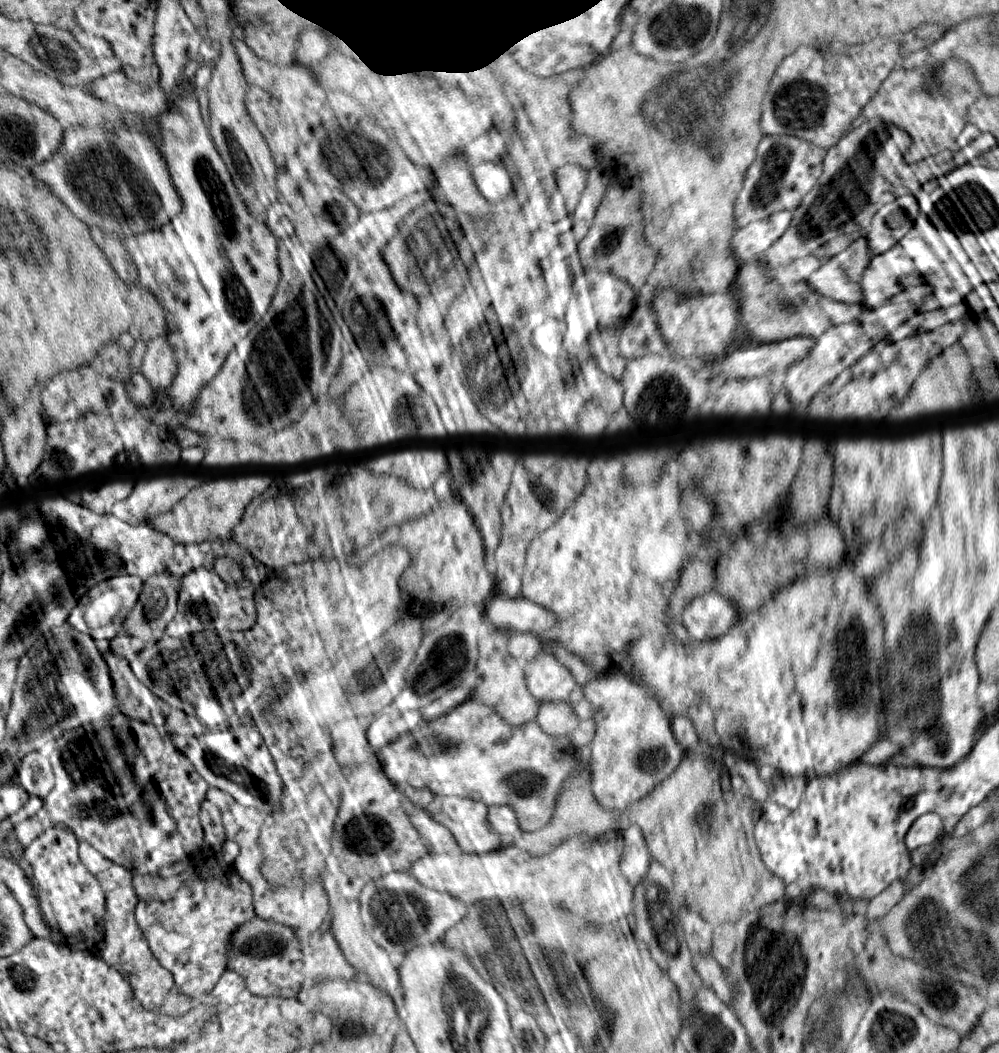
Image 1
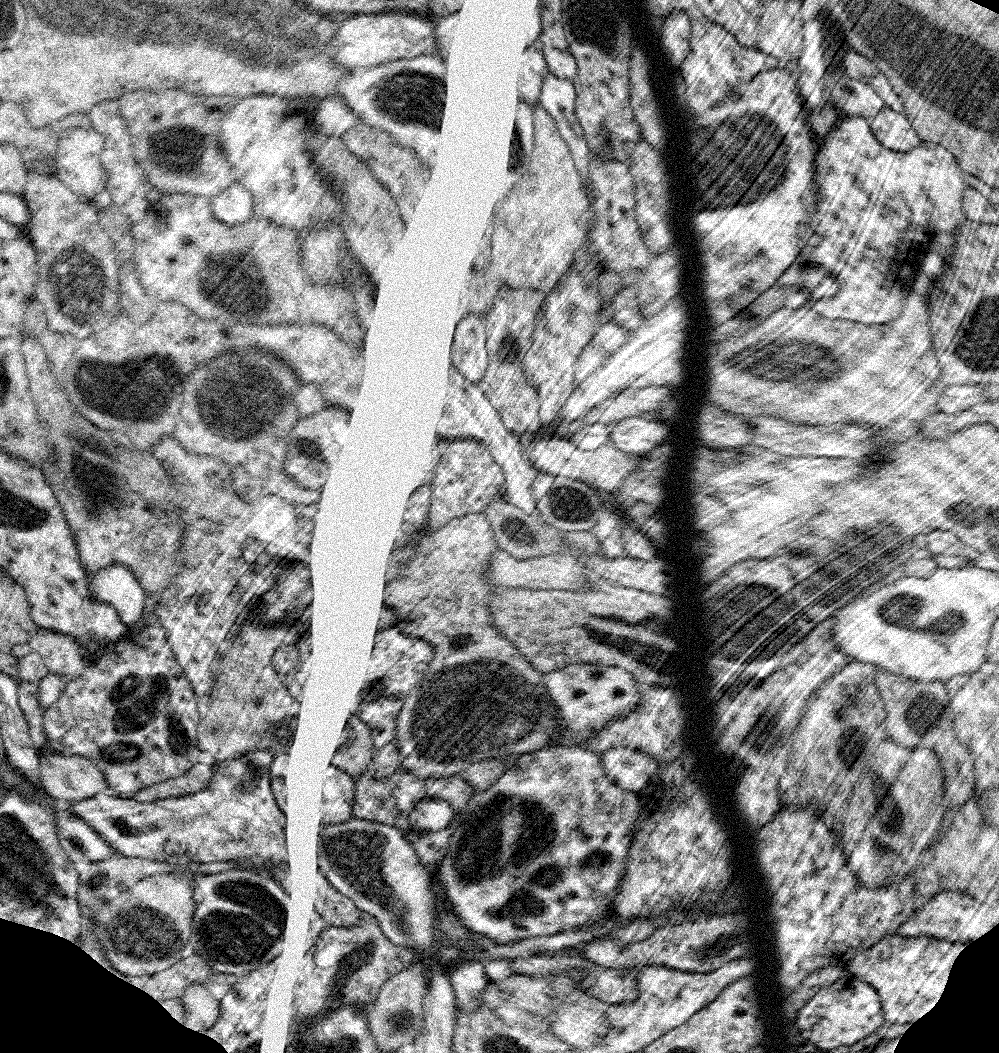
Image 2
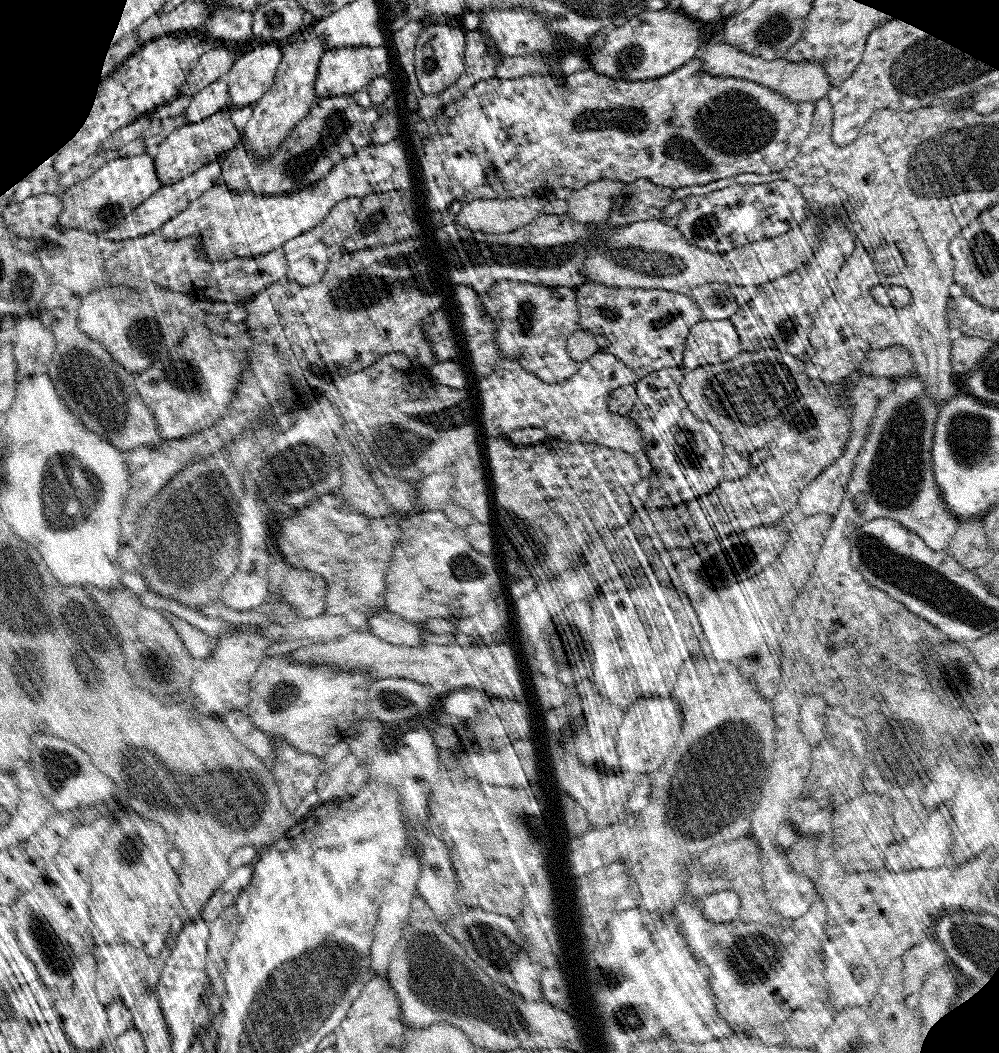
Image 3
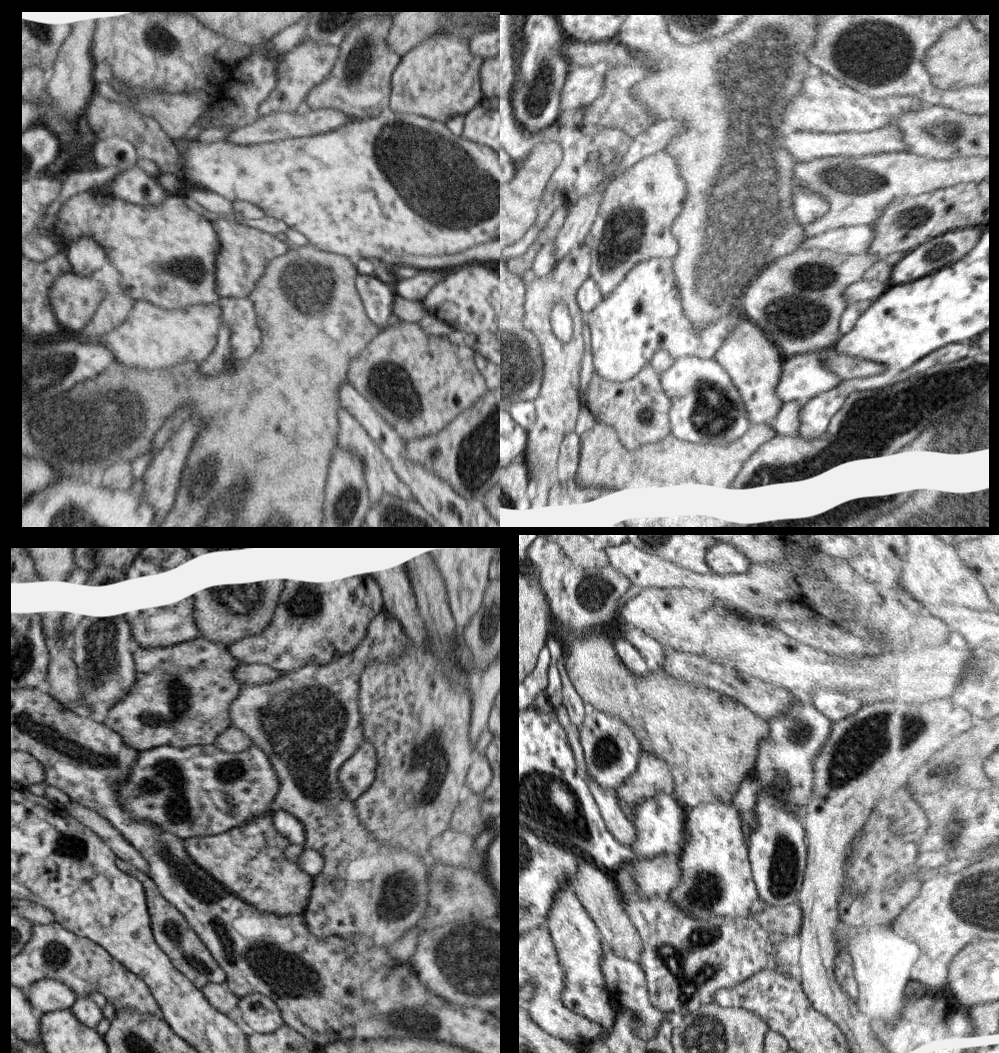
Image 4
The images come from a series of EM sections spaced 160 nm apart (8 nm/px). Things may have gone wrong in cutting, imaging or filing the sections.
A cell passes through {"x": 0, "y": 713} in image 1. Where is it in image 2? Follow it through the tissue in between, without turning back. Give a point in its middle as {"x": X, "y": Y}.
{"x": 334, "y": 909}

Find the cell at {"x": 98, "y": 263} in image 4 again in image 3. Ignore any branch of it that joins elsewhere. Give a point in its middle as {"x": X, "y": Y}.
{"x": 402, "y": 633}

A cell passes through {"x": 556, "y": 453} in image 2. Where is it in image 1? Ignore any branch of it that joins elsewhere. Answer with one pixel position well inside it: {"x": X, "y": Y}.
{"x": 502, "y": 684}

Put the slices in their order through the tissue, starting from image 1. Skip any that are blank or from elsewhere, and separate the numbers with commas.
1, 2, 4, 3

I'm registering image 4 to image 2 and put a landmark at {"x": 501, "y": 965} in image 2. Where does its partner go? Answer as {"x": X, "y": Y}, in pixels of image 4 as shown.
{"x": 72, "y": 809}

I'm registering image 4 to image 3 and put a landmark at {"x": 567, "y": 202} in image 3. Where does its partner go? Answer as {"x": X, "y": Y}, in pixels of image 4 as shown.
{"x": 58, "y": 790}

